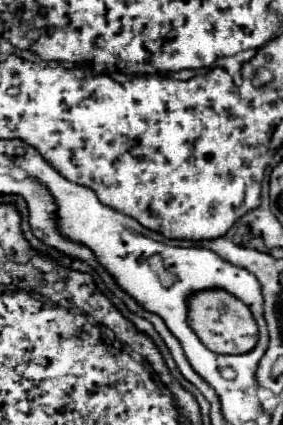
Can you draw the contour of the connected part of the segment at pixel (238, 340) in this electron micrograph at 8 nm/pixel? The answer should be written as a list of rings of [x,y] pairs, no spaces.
[[[200,290],[190,294],[188,298],[188,324],[200,338],[200,342],[216,352],[216,354],[242,354],[254,348],[258,338],[258,326],[250,316],[246,304],[242,304],[236,296],[228,294],[226,290]]]

